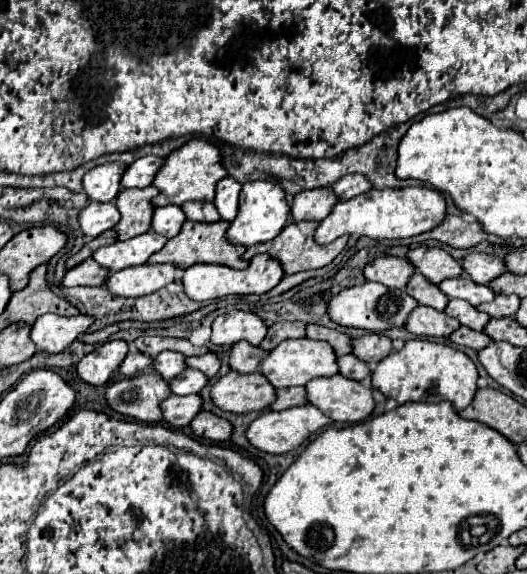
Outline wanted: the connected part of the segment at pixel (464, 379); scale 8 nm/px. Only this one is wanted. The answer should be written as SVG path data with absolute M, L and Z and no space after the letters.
M408 340L402 350L392 352L372 372L372 386L384 396L404 402L442 402L448 400L460 412L474 400L478 390L476 364L460 350L430 340Z

